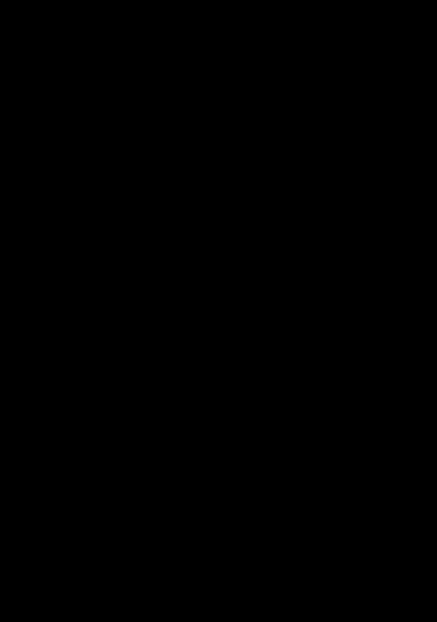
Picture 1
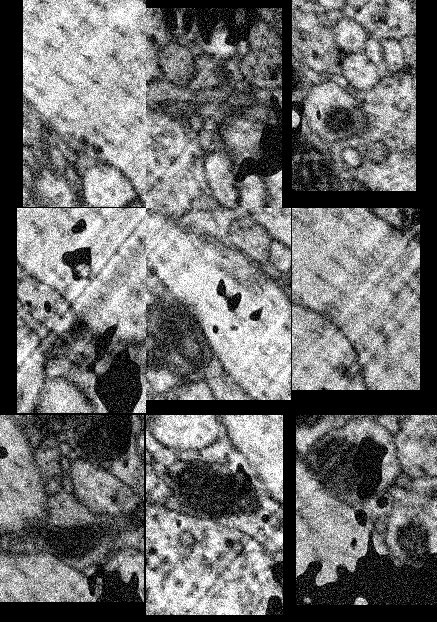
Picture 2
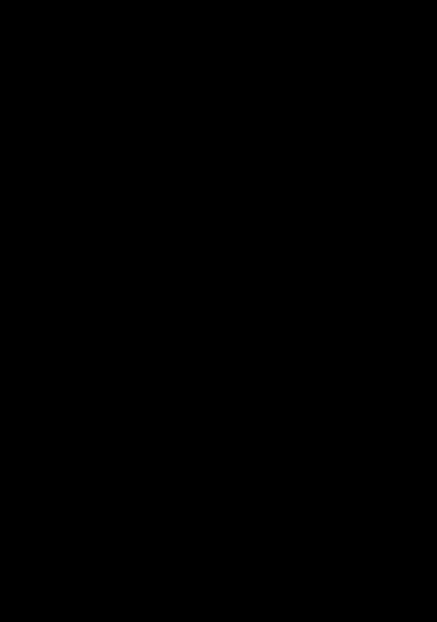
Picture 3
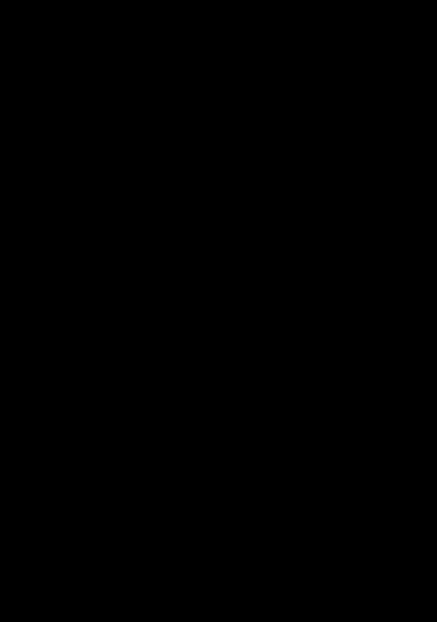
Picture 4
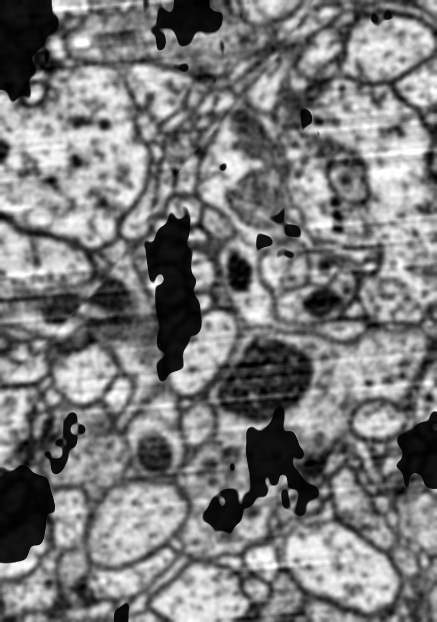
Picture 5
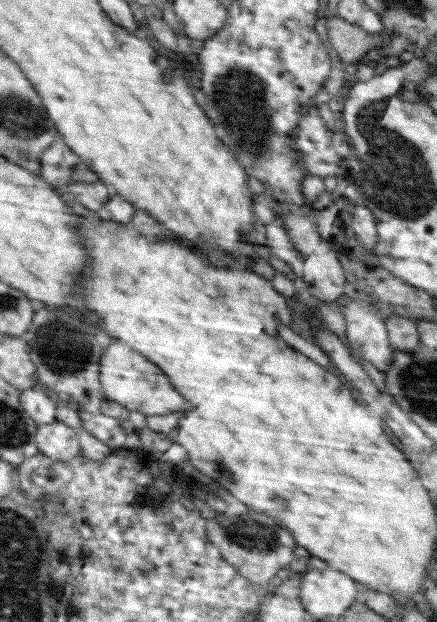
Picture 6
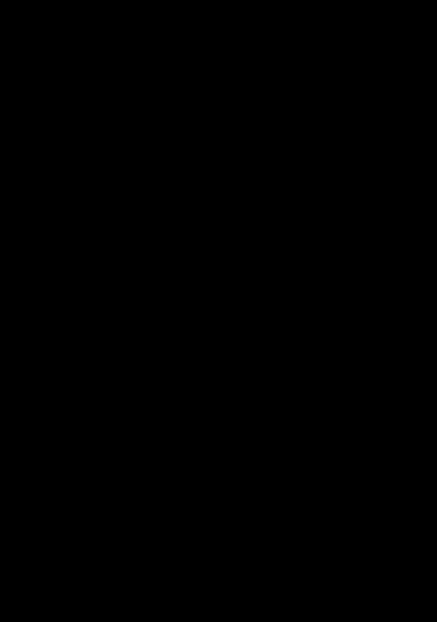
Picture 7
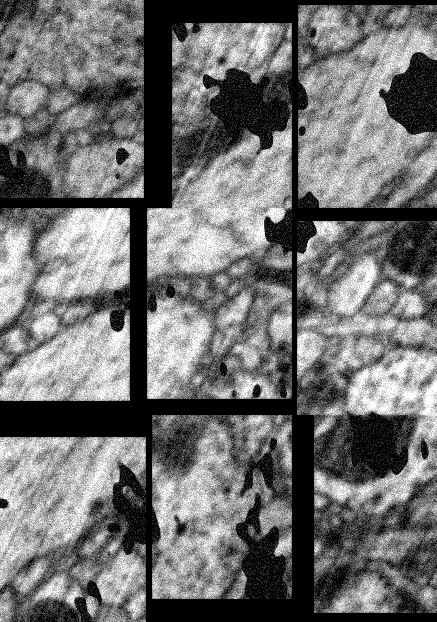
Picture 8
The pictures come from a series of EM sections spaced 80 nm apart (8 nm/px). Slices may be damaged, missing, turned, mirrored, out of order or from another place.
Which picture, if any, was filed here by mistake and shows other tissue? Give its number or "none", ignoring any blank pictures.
5

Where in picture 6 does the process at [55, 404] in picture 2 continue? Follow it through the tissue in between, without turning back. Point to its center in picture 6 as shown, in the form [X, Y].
[128, 379]

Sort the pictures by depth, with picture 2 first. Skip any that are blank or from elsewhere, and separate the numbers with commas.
2, 8, 6

